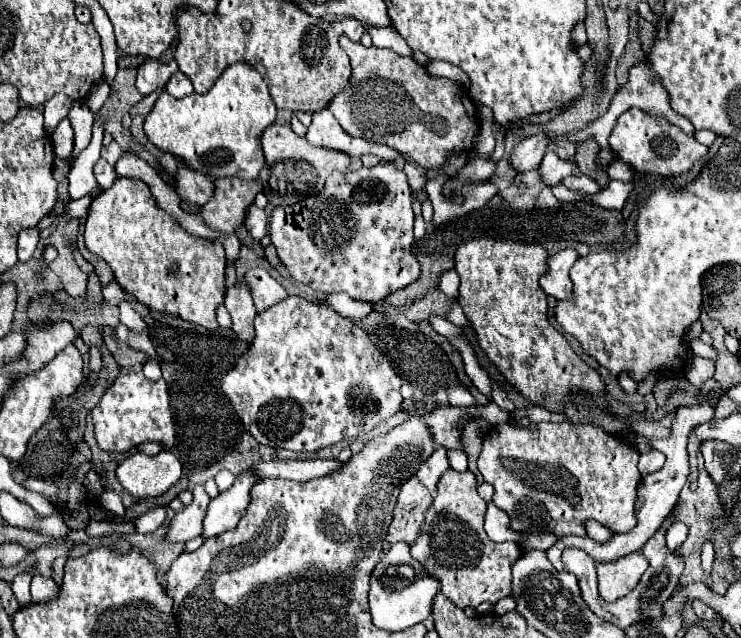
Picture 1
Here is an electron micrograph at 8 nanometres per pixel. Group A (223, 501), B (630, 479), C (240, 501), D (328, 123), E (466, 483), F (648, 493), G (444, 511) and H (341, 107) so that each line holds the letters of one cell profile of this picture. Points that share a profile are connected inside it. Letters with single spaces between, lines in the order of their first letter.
A C
B
D
E G
F
H

